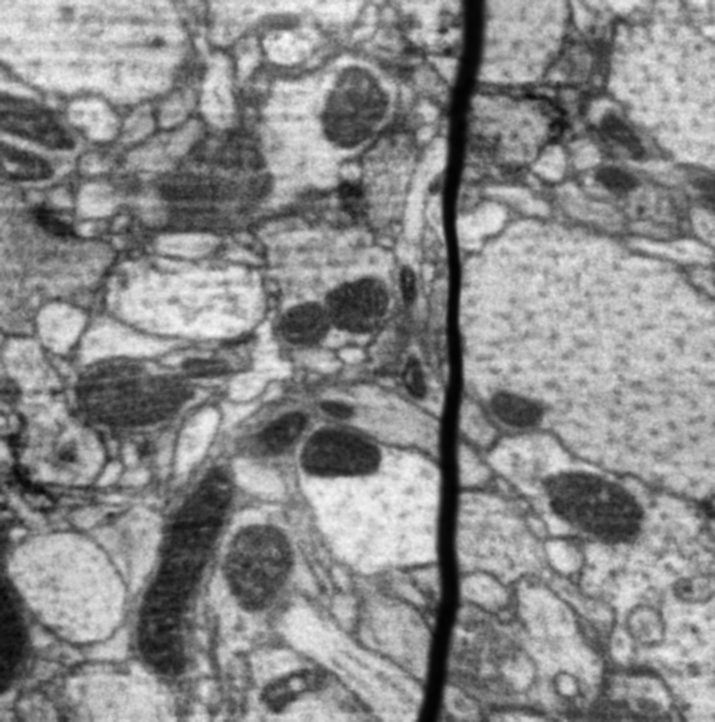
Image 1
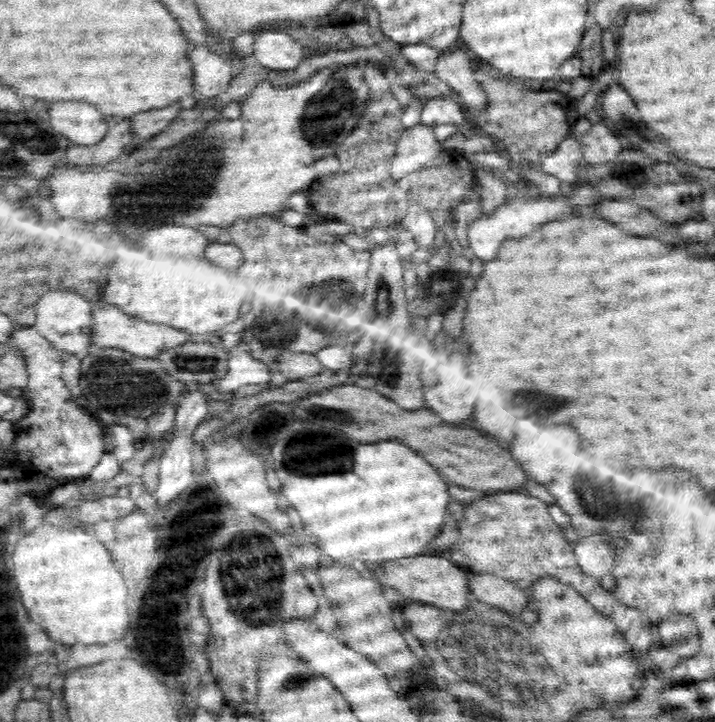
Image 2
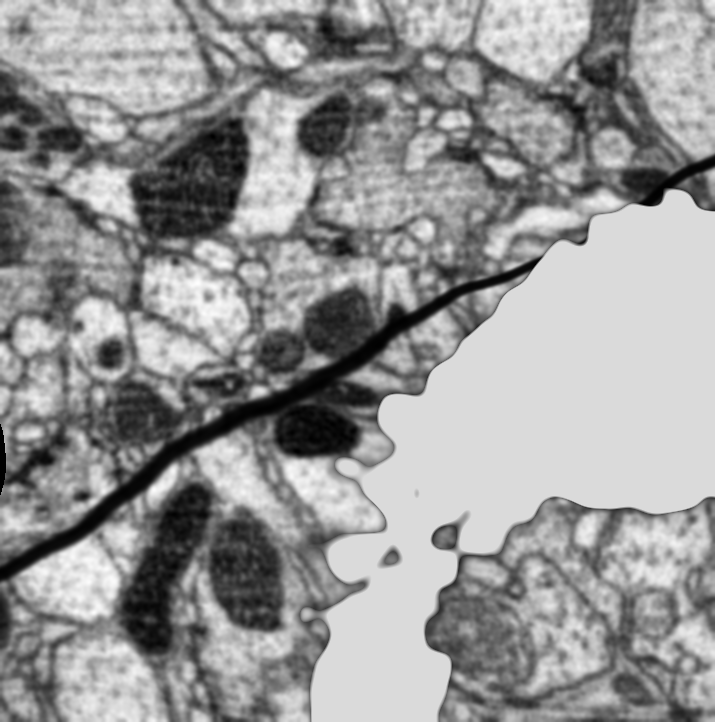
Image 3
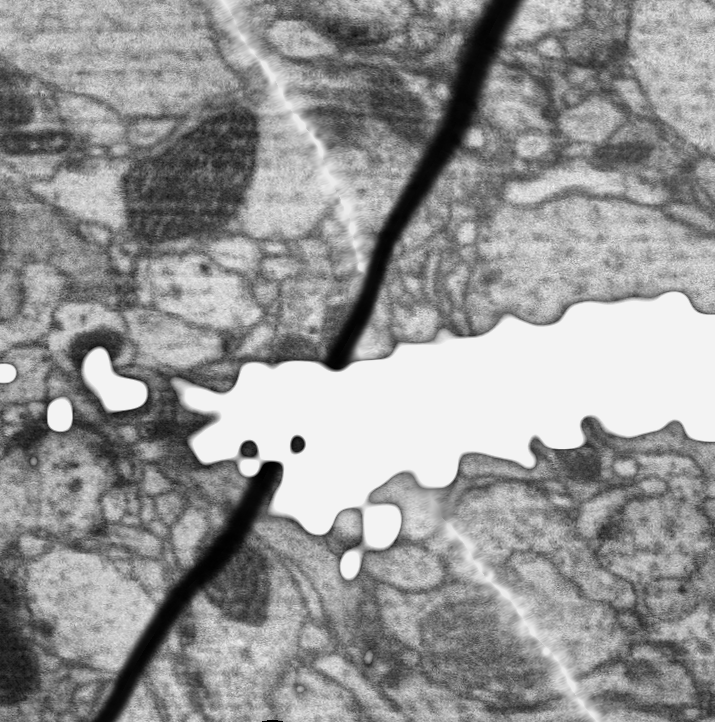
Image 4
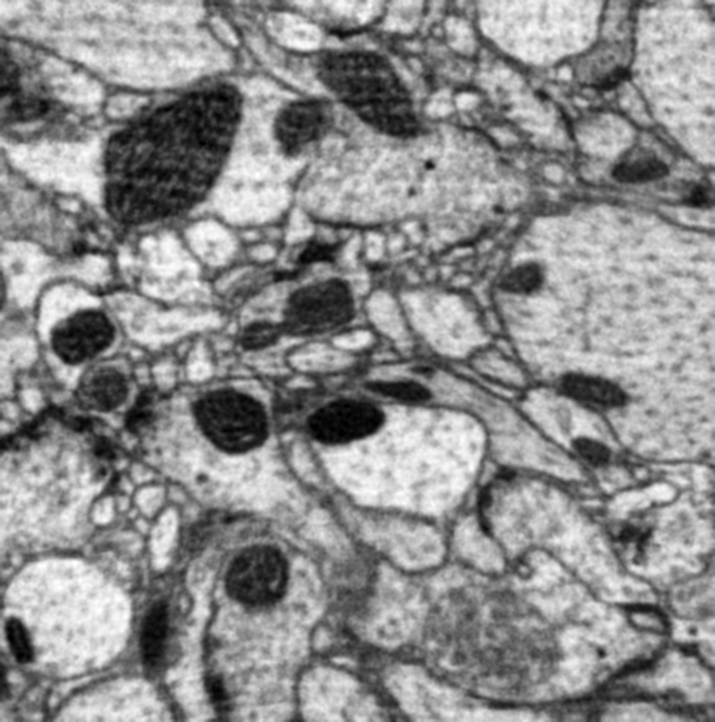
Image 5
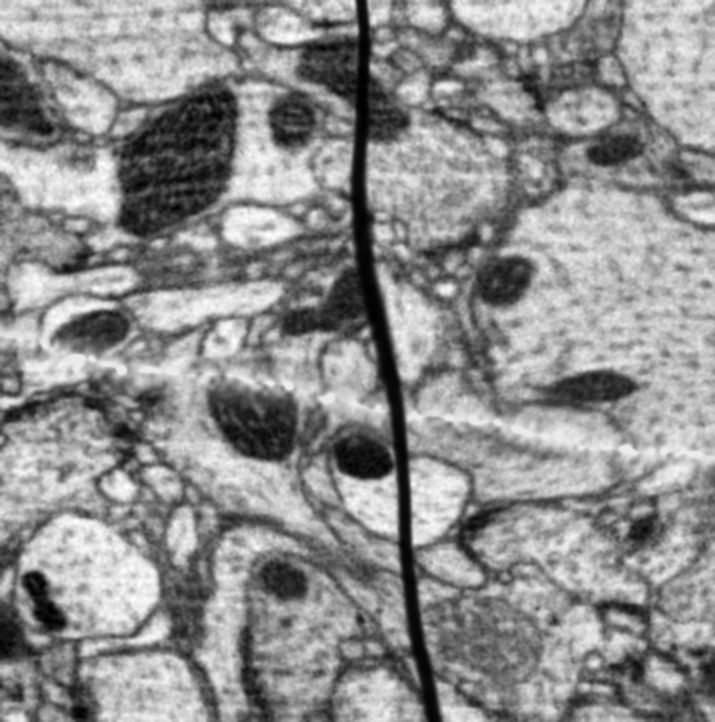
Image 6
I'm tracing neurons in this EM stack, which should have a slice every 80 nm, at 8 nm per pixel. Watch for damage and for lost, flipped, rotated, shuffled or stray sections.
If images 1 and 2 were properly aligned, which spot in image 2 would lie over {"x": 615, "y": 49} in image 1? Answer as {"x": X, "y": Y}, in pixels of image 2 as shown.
{"x": 623, "y": 43}

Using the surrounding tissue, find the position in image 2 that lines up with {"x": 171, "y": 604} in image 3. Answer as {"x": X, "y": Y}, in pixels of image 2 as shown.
{"x": 183, "y": 616}

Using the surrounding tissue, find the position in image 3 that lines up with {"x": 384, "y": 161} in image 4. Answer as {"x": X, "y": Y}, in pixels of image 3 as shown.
{"x": 364, "y": 162}

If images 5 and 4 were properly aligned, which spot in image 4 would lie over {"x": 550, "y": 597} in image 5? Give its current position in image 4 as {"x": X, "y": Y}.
{"x": 534, "y": 593}

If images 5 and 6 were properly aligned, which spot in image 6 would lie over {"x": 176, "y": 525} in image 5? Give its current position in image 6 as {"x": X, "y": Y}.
{"x": 192, "y": 511}

